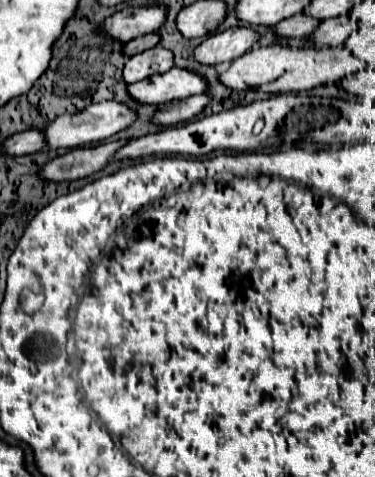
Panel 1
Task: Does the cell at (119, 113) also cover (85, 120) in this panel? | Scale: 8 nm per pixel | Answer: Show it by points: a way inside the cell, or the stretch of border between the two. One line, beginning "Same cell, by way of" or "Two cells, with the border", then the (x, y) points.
Same cell, by way of (109, 118)

